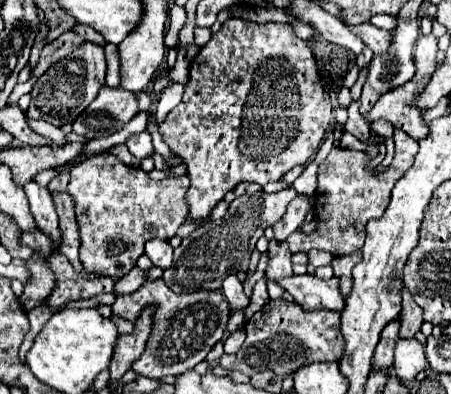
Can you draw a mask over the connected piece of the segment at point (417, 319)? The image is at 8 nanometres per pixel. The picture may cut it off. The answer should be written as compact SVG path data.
M406 286L402 288L402 312L398 316L398 322L400 322L400 338L414 338L414 334L420 330L420 326L424 322L422 310L414 302L414 298L406 290Z

